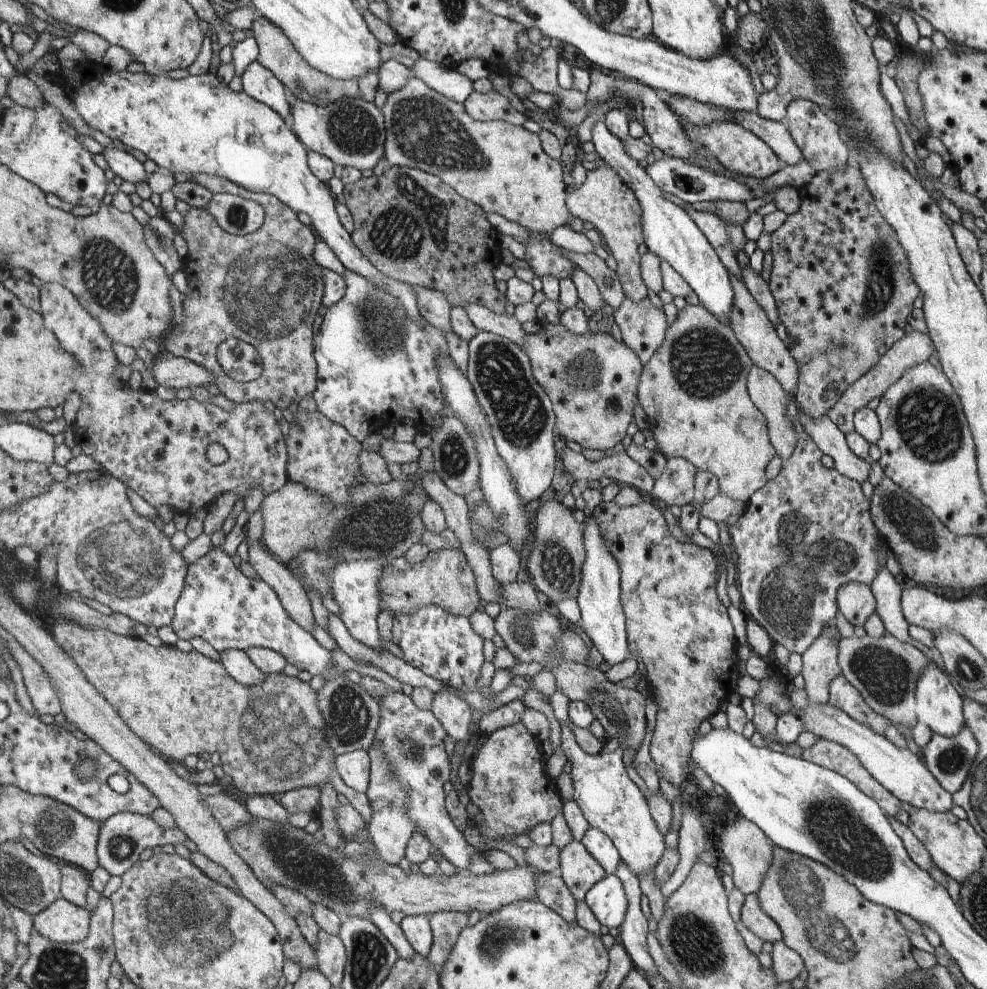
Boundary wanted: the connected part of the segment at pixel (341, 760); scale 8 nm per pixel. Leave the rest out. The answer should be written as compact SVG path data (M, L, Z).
M357 749L338 755L335 758L335 768L349 787L361 793L367 791L370 774L368 751Z

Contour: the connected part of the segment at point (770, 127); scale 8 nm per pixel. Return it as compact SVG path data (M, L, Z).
M730 111L733 112L733 122L758 135L777 155L784 165L798 164L804 160L801 150L794 142L784 121L771 121L763 119L756 111Z

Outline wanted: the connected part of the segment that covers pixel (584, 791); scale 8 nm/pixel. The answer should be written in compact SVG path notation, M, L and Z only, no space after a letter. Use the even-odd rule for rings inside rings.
M561 724L561 748L566 755L567 761L572 764L571 779L573 780L574 800L591 827L604 831L608 838L612 839L619 849L622 862L639 880L644 875L652 875L656 865L659 864L664 852L664 836L651 814L646 796L638 789L638 786L628 777L628 772L622 763L622 749L618 748L612 753L600 752L595 755L588 754L574 738L570 725Z

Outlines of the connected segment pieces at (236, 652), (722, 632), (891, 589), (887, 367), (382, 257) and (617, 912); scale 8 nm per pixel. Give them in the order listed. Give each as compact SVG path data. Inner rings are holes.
M228 649L220 653L219 661L226 667L228 674L244 685L258 685L265 674L250 660L242 649Z
M644 501L631 507L621 507L614 502L600 503L595 508L595 519L622 568L622 603L630 654L640 663L650 687L649 694L658 706L649 753L657 766L659 778L681 788L690 776L688 758L700 724L720 711L736 693L736 638L728 610L716 596L718 574L714 554L696 543L676 540L668 529L664 515L650 502Z
M885 565L869 586L877 602L876 613L882 619L888 633L903 643L910 640L908 622L901 609L902 588Z
M913 331L912 334L906 335L903 339L895 342L892 348L884 353L882 358L856 382L853 382L839 398L839 401L827 412L832 422L845 434L855 430L853 425L853 416L857 410L867 406L868 402L874 398L880 398L887 388L890 388L907 368L912 368L917 364L928 361L928 357L934 350L932 339L928 334L922 334Z
M389 165L379 178L372 177L348 183L343 188L344 204L351 212L354 221L354 232L351 238L355 245L367 256L368 260L390 278L412 287L426 287L443 292L453 307L470 305L485 306L497 315L504 315L506 298L496 290L492 268L498 263L496 258L482 258L486 250L486 238L492 234L492 226L488 224L484 210L482 220L476 203L458 194L455 187L445 183L439 175L433 175L414 167ZM446 234L458 234L468 240L446 240Z
M616 874L598 881L586 894L585 901L601 924L609 929L622 926L630 908L626 888Z

